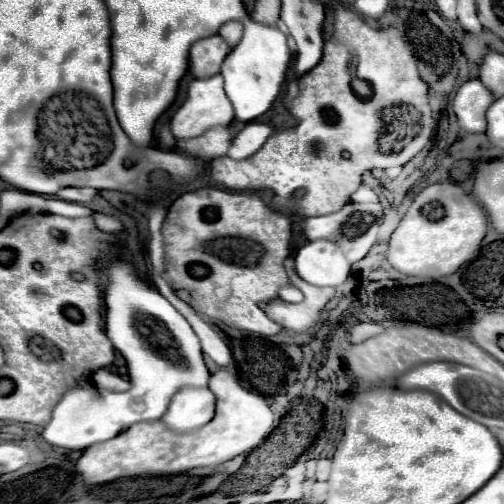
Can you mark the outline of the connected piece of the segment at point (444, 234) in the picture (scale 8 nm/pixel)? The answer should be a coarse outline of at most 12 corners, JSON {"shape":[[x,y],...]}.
{"shape":[[449,180],[419,192],[391,234],[405,276],[477,258],[487,214]]}

